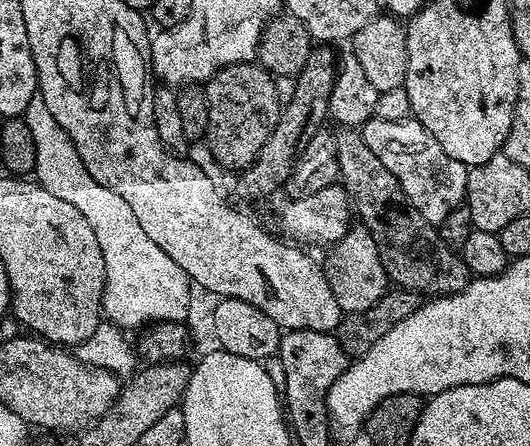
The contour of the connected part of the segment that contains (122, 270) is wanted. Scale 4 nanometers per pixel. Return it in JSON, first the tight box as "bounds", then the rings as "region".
{"bounds":[25,95,192,330],"region":[[[41,95],[34,96],[28,106],[25,117],[28,130],[32,130],[32,142],[36,142],[37,183],[48,190],[48,194],[56,194],[56,198],[64,198],[64,202],[72,202],[84,218],[96,230],[96,242],[100,242],[100,250],[106,263],[106,291],[102,294],[102,311],[109,323],[117,324],[123,330],[131,330],[147,322],[173,320],[185,321],[190,312],[190,288],[192,281],[185,270],[176,266],[144,229],[136,222],[136,214],[132,214],[132,206],[126,208],[128,202],[122,204],[124,198],[118,200],[120,194],[112,194],[84,166],[76,146],[68,138],[68,134],[52,118],[48,106],[44,106]]]}

